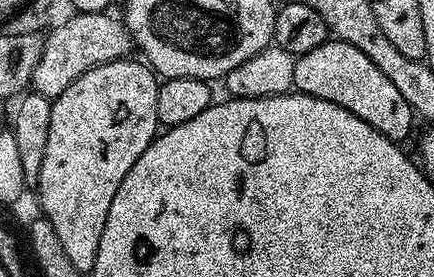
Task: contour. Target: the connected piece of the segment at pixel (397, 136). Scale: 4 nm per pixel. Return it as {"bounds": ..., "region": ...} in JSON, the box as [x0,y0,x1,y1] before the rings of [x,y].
{"bounds":[294,38,416,141],"region":[[[327,38],[324,45],[316,45],[312,53],[304,53],[294,60],[296,73],[294,87],[303,95],[320,97],[324,101],[332,101],[332,105],[340,105],[340,109],[348,109],[348,113],[356,113],[360,121],[368,121],[384,137],[395,141],[403,141],[410,135],[410,126],[416,123],[414,110],[400,97],[396,85],[380,73],[356,45],[348,45],[342,39]]]}

